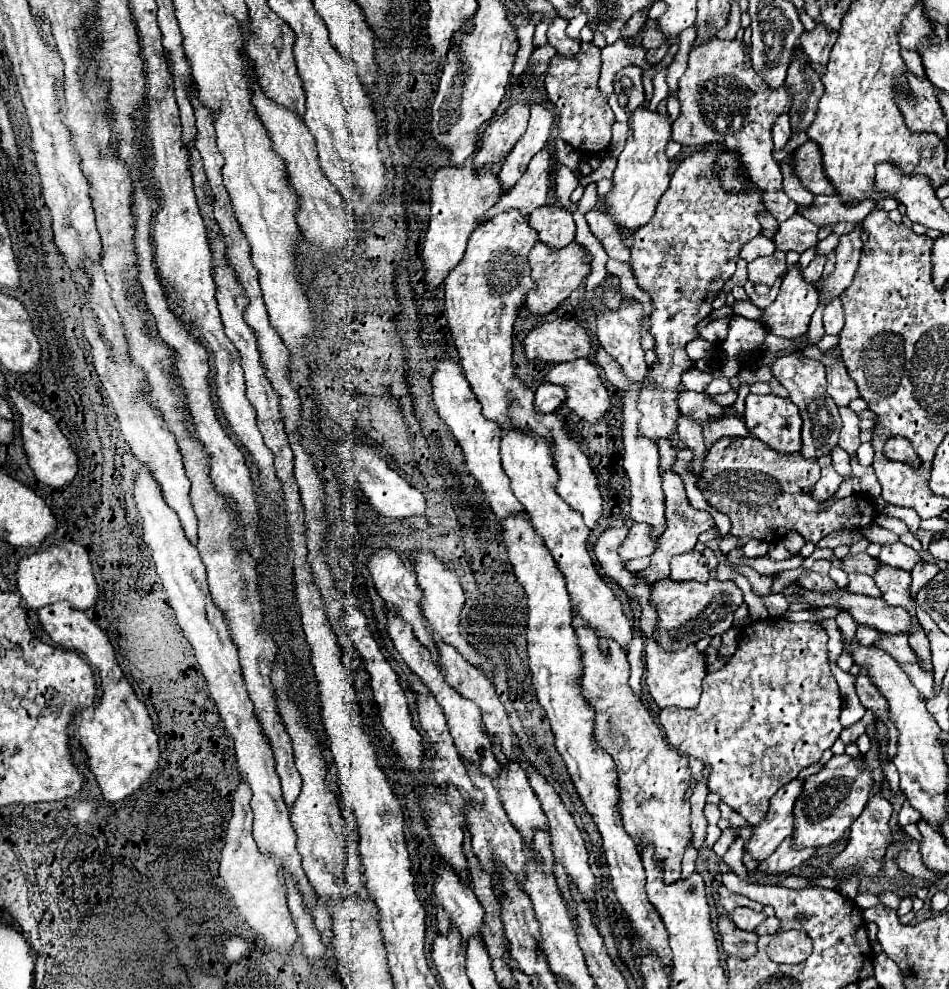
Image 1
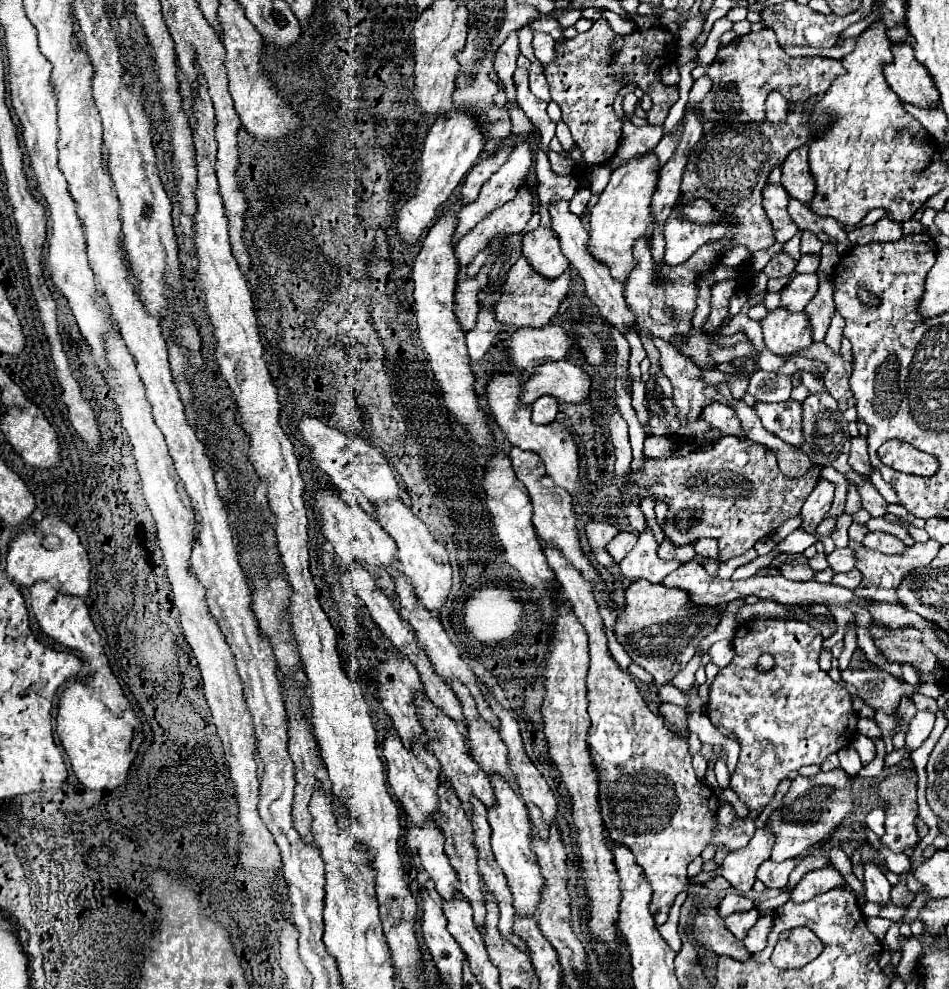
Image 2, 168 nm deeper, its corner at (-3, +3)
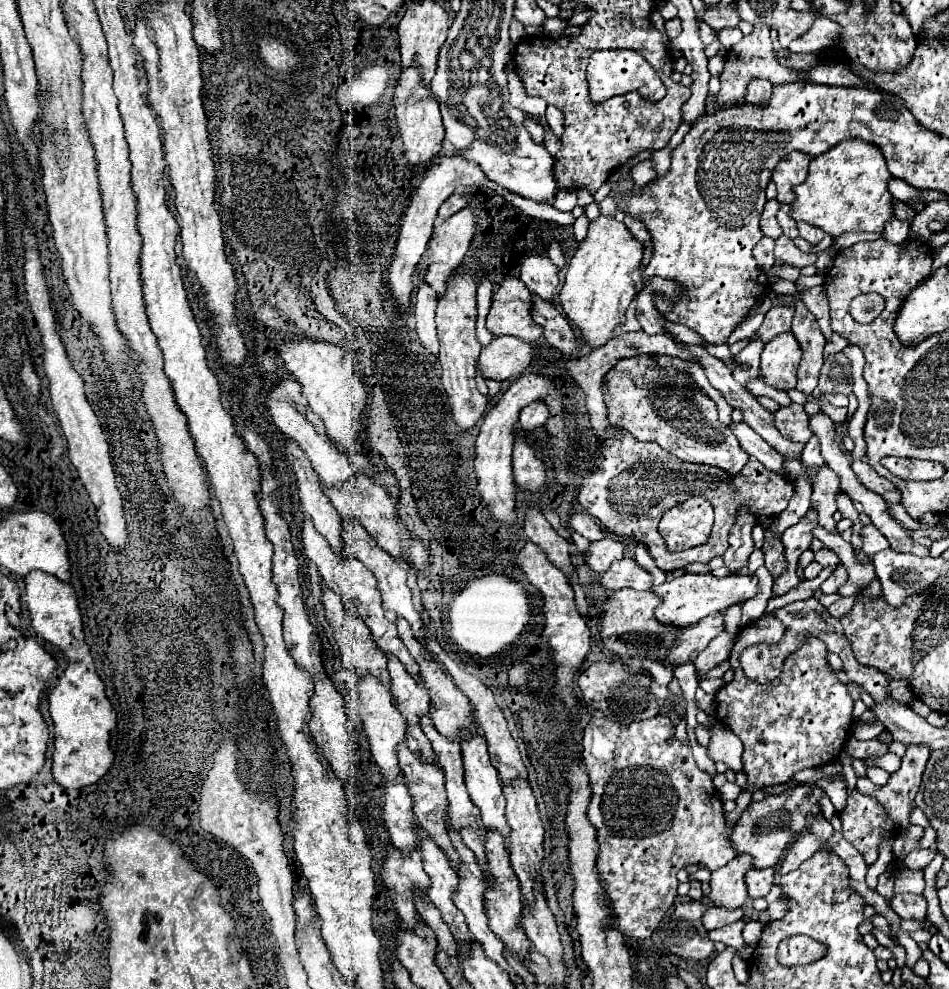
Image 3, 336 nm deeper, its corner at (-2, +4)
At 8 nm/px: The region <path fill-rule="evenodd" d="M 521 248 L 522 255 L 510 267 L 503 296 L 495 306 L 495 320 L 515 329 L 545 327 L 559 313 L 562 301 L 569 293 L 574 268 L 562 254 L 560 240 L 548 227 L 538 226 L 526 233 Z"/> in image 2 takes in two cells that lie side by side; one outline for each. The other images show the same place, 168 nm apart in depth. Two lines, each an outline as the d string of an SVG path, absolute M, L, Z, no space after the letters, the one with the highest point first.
M538 226L538 229L526 233L521 248L531 268L550 280L562 276L569 267L568 258L561 251L560 240L548 227Z
M525 254L510 267L508 278L504 285L504 293L499 298L495 306L495 320L507 326L517 328L539 328L550 324L550 320L559 313L560 306L571 287L571 272L574 268L566 268L562 276L550 280L549 277L543 277L535 272L527 261Z

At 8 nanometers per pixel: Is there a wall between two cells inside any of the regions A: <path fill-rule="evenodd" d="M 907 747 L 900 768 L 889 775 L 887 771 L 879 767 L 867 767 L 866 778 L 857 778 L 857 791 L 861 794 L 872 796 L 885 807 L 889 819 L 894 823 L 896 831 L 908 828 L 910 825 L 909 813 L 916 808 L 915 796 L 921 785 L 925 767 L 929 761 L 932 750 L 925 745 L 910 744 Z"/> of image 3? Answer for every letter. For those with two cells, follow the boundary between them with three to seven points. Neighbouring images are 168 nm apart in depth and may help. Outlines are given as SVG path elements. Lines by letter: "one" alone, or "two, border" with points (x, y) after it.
A: two, border (890, 775), (888, 782), (882, 786), (877, 786), (866, 777)

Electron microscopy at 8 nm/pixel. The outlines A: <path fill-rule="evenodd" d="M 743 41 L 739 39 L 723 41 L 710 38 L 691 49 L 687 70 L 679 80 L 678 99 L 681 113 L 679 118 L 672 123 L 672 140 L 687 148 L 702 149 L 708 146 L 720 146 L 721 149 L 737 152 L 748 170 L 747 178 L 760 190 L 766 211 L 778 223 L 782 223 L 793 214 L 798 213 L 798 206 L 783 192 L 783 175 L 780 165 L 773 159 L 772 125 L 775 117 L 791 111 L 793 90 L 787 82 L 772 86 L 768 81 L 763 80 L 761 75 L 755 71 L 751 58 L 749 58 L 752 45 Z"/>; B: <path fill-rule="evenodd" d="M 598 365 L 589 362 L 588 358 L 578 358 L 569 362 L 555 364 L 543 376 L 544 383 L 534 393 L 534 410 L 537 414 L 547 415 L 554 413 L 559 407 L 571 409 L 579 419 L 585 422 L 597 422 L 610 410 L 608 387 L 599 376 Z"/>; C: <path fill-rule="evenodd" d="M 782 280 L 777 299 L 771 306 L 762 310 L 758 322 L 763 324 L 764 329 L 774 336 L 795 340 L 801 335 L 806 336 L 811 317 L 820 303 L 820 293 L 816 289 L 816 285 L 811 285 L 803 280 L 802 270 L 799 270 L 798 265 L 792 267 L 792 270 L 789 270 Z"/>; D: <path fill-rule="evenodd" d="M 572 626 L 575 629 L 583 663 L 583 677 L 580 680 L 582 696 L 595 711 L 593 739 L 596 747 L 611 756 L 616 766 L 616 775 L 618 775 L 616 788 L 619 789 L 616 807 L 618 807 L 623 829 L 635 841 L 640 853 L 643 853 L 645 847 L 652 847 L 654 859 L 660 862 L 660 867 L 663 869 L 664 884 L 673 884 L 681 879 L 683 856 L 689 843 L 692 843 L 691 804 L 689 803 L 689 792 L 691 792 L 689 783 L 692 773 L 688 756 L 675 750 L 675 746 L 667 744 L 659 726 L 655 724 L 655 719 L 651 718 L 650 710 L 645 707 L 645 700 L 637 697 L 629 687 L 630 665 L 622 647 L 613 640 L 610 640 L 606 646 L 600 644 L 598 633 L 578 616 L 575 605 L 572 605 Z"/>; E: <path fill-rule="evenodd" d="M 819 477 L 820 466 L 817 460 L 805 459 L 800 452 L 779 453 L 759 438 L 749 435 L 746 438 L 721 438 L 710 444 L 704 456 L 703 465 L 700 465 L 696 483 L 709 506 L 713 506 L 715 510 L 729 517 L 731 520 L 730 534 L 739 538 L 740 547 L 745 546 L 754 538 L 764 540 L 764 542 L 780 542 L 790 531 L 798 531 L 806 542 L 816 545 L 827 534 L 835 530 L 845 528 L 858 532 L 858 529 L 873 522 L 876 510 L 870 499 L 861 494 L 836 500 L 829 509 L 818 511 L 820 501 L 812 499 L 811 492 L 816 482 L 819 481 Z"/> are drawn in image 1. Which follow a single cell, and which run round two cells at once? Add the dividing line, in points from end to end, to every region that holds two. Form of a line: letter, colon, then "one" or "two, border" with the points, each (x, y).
A: one
B: two, border (544, 383), (555, 382), (563, 389), (565, 405)
C: one
D: one
E: one

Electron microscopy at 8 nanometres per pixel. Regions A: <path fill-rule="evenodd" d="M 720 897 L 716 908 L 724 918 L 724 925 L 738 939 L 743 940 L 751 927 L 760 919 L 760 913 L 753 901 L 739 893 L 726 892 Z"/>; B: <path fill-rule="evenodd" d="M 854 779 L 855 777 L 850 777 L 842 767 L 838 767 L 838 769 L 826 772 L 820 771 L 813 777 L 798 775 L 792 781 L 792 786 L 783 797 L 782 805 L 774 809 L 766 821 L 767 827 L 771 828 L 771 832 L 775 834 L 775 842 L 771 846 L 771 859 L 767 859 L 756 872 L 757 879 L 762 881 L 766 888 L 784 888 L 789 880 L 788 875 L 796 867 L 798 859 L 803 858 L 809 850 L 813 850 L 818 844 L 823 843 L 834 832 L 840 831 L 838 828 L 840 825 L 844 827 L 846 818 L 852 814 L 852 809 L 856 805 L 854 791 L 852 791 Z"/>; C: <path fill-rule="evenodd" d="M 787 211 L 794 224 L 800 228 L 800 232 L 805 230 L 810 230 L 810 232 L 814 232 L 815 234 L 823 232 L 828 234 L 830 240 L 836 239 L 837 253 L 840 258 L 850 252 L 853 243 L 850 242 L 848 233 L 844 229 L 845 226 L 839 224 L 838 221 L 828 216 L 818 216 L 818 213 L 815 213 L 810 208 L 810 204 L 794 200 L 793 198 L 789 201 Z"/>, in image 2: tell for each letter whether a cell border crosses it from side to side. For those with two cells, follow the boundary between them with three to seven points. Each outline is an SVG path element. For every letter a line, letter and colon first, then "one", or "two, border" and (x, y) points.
A: two, border (755, 907), (733, 912), (724, 918)
B: two, border (797, 859), (790, 858), (779, 862), (770, 860)
C: one

